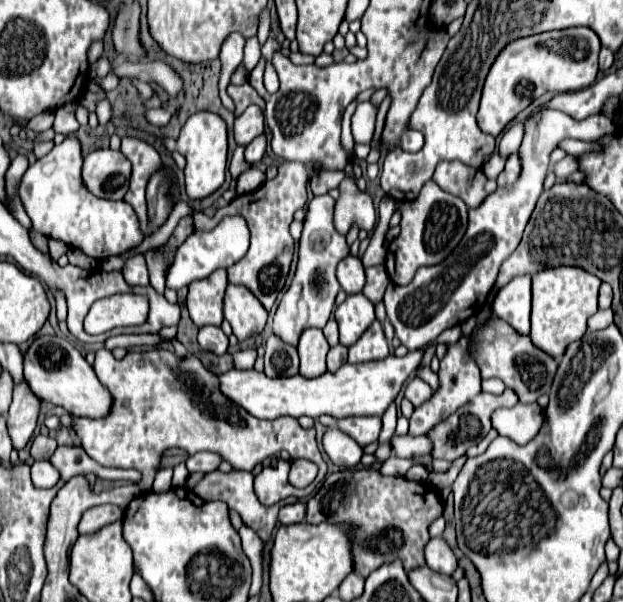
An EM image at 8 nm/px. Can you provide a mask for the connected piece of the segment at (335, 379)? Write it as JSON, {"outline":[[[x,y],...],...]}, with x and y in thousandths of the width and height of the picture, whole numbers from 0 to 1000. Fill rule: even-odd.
{"outline":[[[658,583],[648,593],[620,593],[613,600],[594,600],[581,606],[552,603],[539,620],[520,620],[507,630],[491,630],[485,623],[472,626],[427,626],[408,613],[385,616],[372,613],[353,623],[353,646],[376,669],[392,676],[401,689],[414,696],[446,696],[446,693],[514,693],[530,689],[536,696],[549,693],[584,693],[613,689],[620,676],[636,663],[645,636],[671,613],[681,583]]]}

